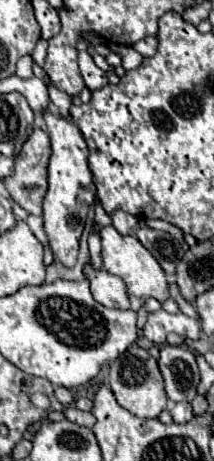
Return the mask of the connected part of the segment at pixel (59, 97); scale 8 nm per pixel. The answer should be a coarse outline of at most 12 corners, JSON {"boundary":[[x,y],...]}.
{"boundary":[[48,84],[48,94],[54,106],[64,116],[64,106],[72,106],[72,98],[66,92]]}

